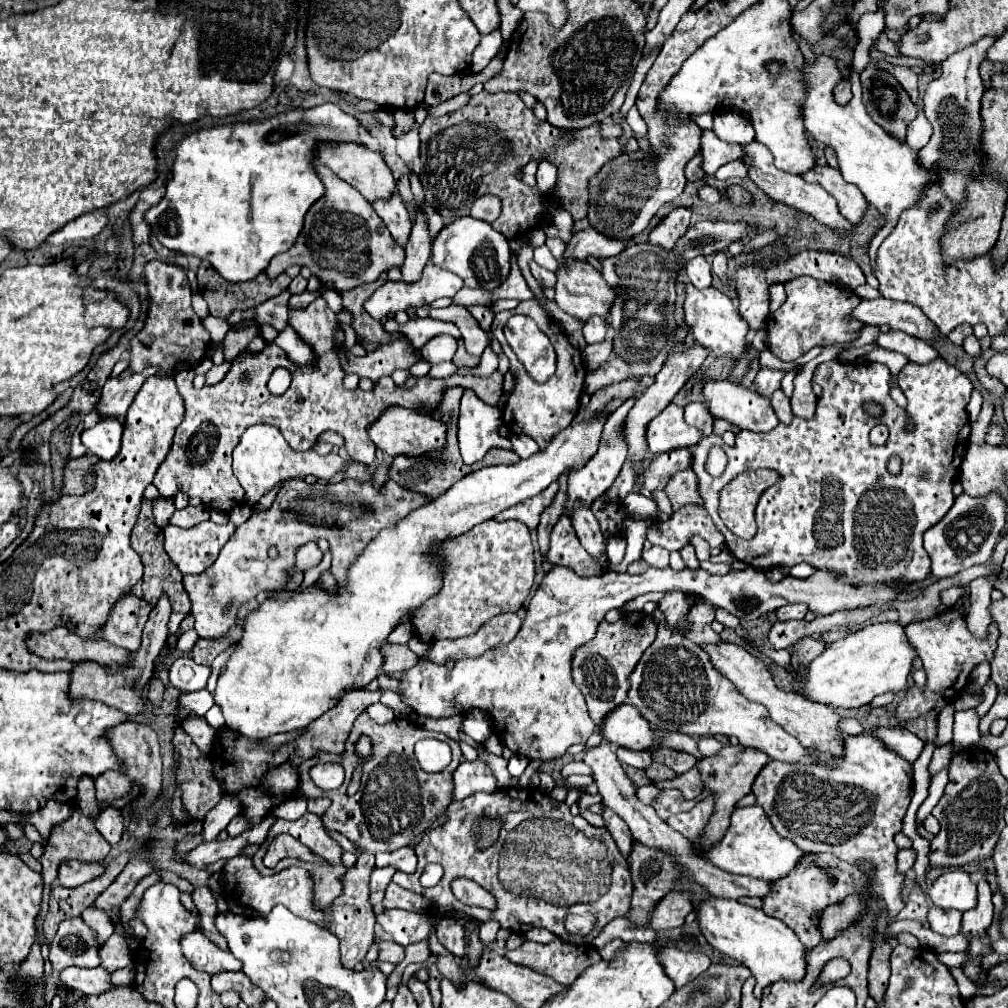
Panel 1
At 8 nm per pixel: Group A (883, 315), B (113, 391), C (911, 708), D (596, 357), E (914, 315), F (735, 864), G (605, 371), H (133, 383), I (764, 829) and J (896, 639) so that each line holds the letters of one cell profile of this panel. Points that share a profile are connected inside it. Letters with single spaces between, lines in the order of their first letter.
A E
B H
C
D
F I
G
J

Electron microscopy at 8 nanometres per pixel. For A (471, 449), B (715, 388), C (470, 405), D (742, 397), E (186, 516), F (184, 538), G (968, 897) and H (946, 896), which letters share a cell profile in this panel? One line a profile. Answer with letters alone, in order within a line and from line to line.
A C
B D
E
F
G H

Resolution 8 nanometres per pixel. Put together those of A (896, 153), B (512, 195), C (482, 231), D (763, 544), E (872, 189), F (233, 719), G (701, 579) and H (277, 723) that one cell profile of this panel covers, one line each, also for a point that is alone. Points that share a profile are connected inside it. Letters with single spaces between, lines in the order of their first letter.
A E
B
C
D
F H
G

